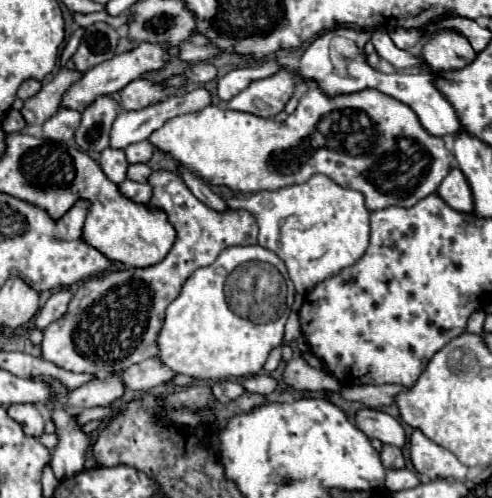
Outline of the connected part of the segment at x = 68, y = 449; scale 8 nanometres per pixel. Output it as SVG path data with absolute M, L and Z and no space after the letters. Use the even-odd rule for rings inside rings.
M65 407L53 411L53 421L57 425L59 443L53 451L51 469L59 481L73 477L83 471L85 451L91 445L89 437L81 431L81 427L73 421L73 415L67 413Z

